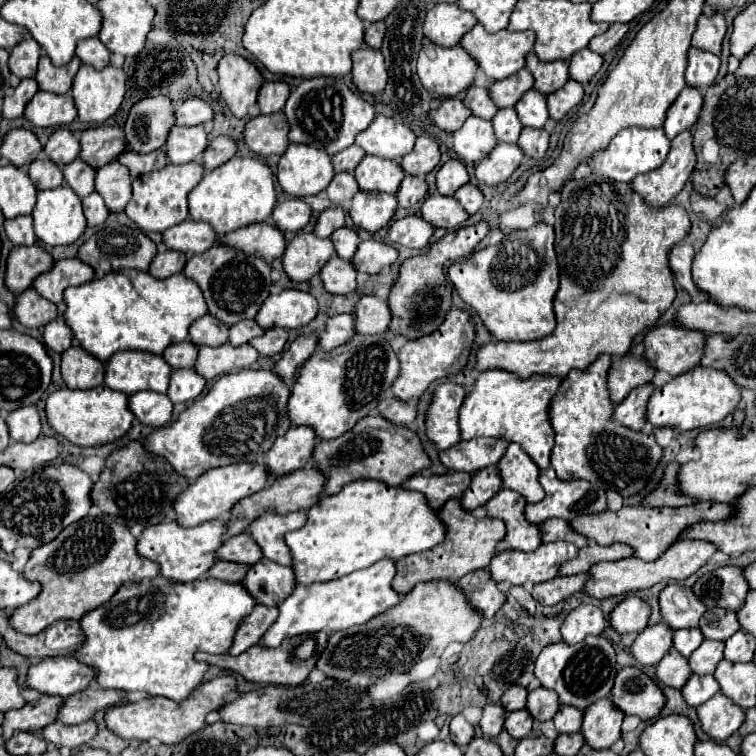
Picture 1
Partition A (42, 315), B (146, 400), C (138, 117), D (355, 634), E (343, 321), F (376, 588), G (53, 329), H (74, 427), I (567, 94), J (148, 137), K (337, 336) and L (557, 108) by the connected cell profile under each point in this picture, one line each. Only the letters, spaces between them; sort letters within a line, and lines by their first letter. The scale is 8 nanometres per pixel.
A
B
C J
D
E K
F
G
H
I L

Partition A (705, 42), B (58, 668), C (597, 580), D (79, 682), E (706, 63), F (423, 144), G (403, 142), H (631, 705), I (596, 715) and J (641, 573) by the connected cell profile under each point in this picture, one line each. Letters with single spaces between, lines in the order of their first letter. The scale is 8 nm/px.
A
B D
C J
E
F
G
H
I

